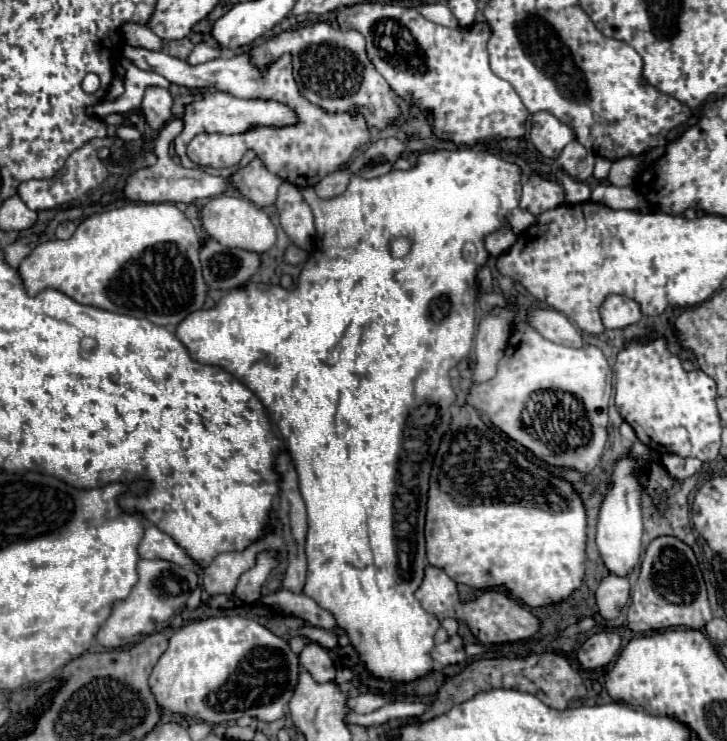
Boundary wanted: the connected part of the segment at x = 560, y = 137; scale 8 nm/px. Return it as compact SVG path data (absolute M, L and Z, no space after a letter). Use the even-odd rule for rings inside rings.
M540 111L532 115L530 141L544 157L556 159L562 147L574 141L574 131L570 125L562 123L558 117L550 115L548 111Z

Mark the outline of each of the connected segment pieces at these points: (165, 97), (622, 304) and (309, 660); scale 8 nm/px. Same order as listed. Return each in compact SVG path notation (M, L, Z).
M162 87L146 89L144 101L142 101L142 113L144 113L150 129L160 131L166 125L166 121L170 121L172 105L174 105L174 99L168 89L162 89Z
M608 295L600 307L600 317L606 329L622 329L636 323L642 313L636 301L622 295Z
M308 643L302 649L300 663L306 667L306 671L318 683L326 683L326 681L334 679L334 663L332 663L330 655L318 643Z

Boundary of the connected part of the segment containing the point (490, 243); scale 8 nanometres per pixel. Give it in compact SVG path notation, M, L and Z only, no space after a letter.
M500 227L498 231L492 231L486 239L484 239L484 247L492 257L498 257L502 253L506 253L512 245L514 245L516 235L512 233L512 229L508 227Z

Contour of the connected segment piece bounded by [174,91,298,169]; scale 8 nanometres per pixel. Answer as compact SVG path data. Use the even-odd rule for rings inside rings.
M214 91L208 97L198 99L186 107L184 131L174 139L174 145L182 165L192 169L196 165L190 163L190 159L186 157L186 145L200 133L246 133L254 127L290 127L294 123L298 123L298 115L286 103L278 103L270 99L238 99L230 93Z

